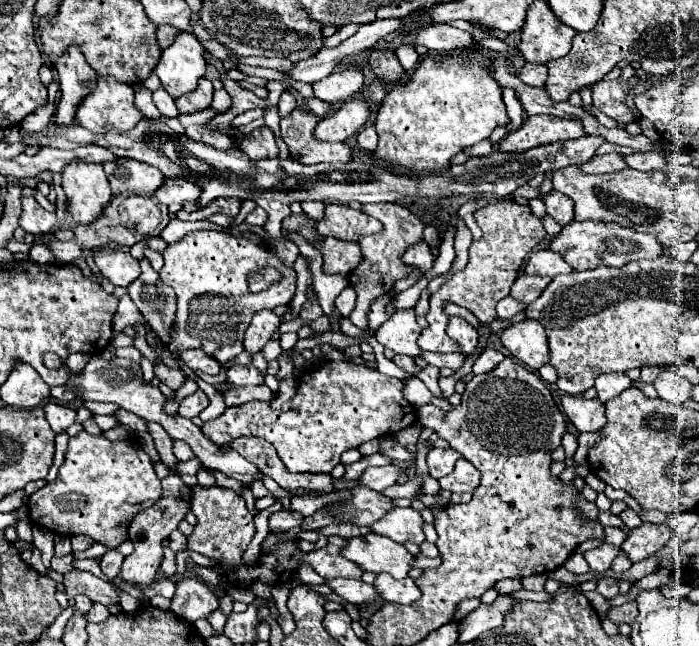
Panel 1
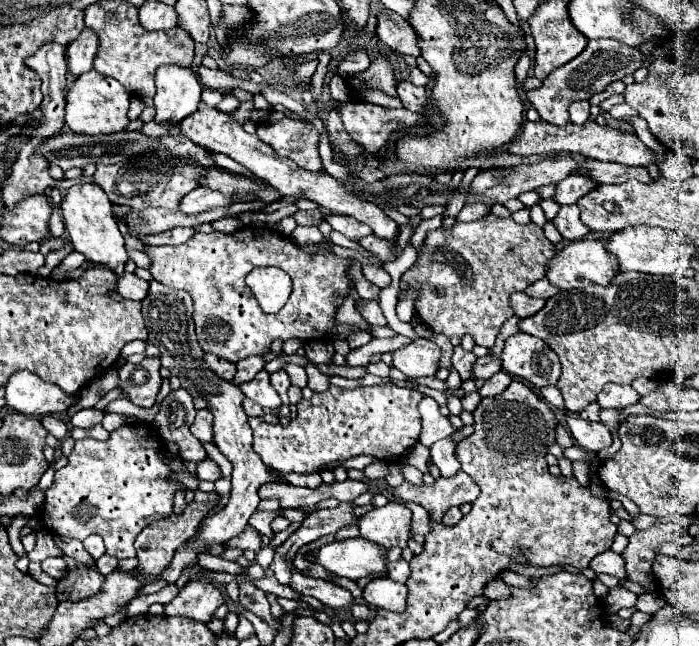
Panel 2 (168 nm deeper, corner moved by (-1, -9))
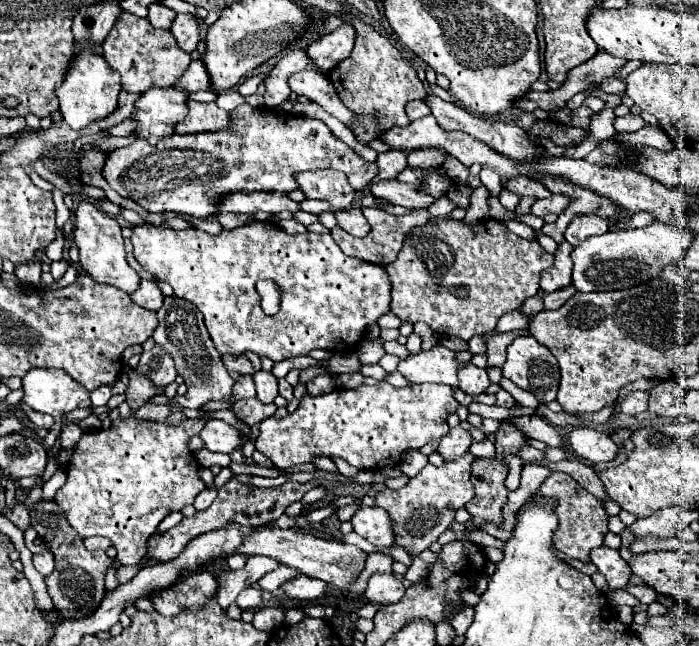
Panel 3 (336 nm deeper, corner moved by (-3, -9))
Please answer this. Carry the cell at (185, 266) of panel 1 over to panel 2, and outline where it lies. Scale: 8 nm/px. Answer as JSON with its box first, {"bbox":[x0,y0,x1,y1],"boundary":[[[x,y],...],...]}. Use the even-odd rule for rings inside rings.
{"bbox":[147,226,353,364],"boundary":[[[245,226],[233,234],[195,234],[189,242],[179,246],[151,246],[147,256],[153,262],[151,274],[157,282],[191,294],[195,304],[195,334],[203,352],[217,354],[237,364],[251,354],[269,352],[275,338],[299,338],[303,342],[319,340],[335,326],[333,296],[345,296],[353,286],[347,278],[349,260],[319,250],[319,246],[321,244],[309,244],[301,248],[291,238],[271,228]],[[311,252],[315,252],[313,258]],[[255,266],[277,266],[293,280],[291,298],[277,314],[265,314],[245,286],[245,276]]]}

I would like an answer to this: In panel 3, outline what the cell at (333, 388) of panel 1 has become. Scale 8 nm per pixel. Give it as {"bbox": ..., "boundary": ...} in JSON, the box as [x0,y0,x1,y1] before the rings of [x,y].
{"bbox":[255,382,459,470],"boundary":[[[387,382],[375,386],[357,386],[357,388],[335,388],[329,394],[321,396],[303,396],[299,408],[285,418],[267,418],[261,422],[261,432],[255,438],[255,446],[263,452],[277,468],[291,468],[303,462],[311,462],[315,456],[345,458],[357,470],[377,470],[385,466],[397,466],[405,450],[421,448],[429,440],[439,440],[447,430],[447,416],[455,412],[459,402],[453,396],[453,390],[441,384],[407,384],[405,388],[393,388]]]}

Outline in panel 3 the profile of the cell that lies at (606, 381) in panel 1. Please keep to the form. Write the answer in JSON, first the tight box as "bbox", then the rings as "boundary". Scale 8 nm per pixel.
{"bbox":[621,392,649,416],"boundary":[[[631,392],[621,402],[621,412],[627,416],[639,416],[649,406],[649,392]]]}

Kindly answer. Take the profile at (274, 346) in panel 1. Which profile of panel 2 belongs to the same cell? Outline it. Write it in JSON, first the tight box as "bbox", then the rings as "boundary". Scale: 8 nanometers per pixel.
{"bbox":[284,364,307,388],"boundary":[[[287,364],[284,367],[284,370],[289,374],[289,378],[291,378],[291,384],[293,384],[293,386],[299,386],[299,388],[305,388],[305,386],[307,386],[307,374],[305,374],[303,366]]]}

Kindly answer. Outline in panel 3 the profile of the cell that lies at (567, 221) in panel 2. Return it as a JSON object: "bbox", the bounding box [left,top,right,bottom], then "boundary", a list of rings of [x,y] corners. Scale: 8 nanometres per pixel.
{"bbox":[565,216,609,246],"boundary":[[[577,216],[573,224],[565,230],[565,240],[573,246],[579,246],[585,238],[595,234],[605,234],[609,230],[607,220],[599,220],[597,216]]]}

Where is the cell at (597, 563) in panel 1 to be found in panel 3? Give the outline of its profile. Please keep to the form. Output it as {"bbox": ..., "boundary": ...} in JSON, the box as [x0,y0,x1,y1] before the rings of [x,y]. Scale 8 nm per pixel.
{"bbox":[589,546,631,590],"boundary":[[[599,546],[593,548],[589,552],[591,562],[597,566],[597,572],[601,572],[607,580],[607,590],[623,590],[629,582],[631,576],[631,568],[629,564],[621,558],[619,550],[607,548],[607,546]]]}

